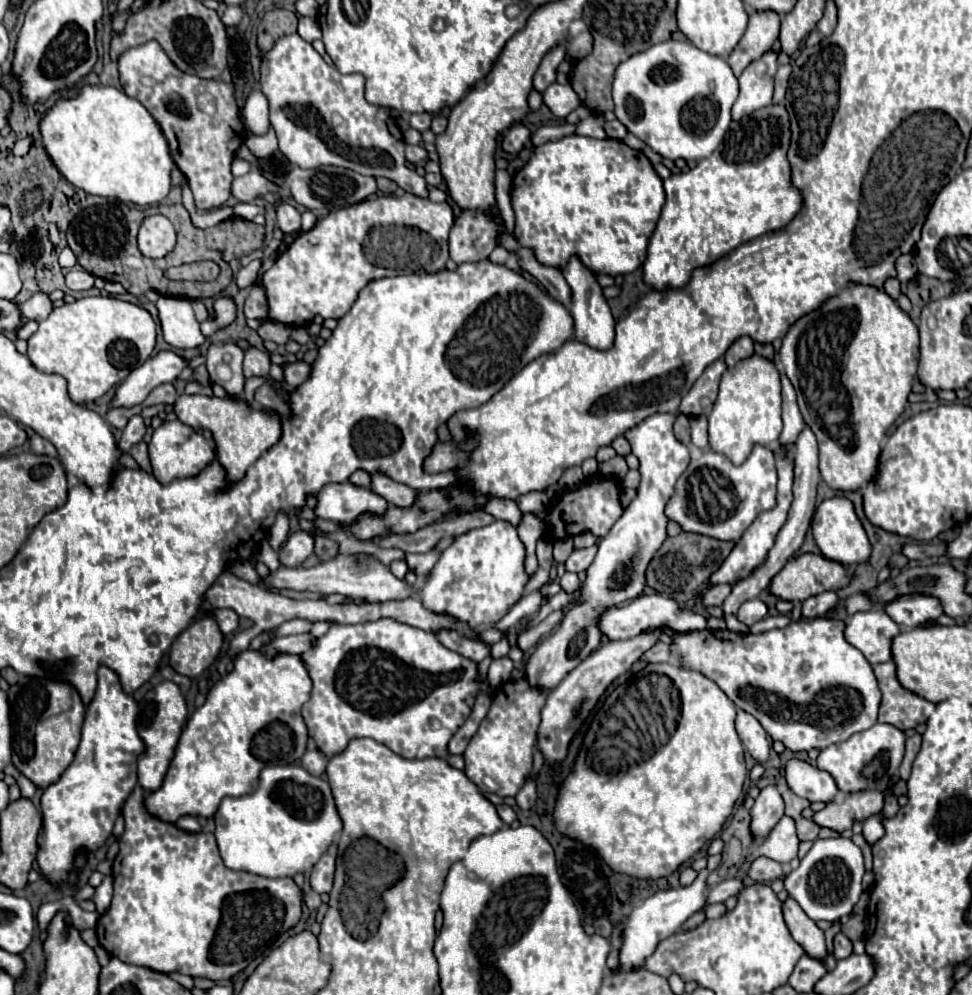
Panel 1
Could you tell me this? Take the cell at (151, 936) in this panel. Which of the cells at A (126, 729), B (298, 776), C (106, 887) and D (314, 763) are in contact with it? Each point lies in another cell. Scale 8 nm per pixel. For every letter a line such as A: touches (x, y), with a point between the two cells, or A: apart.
A: touches (127, 797)
B: touches (241, 870)
C: touches (112, 895)
D: apart

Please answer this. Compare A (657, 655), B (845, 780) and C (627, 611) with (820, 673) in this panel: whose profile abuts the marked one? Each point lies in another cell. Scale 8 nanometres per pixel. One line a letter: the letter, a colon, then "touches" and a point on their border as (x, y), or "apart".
A: touches (670, 649)
B: touches (848, 737)
C: touches (691, 631)

